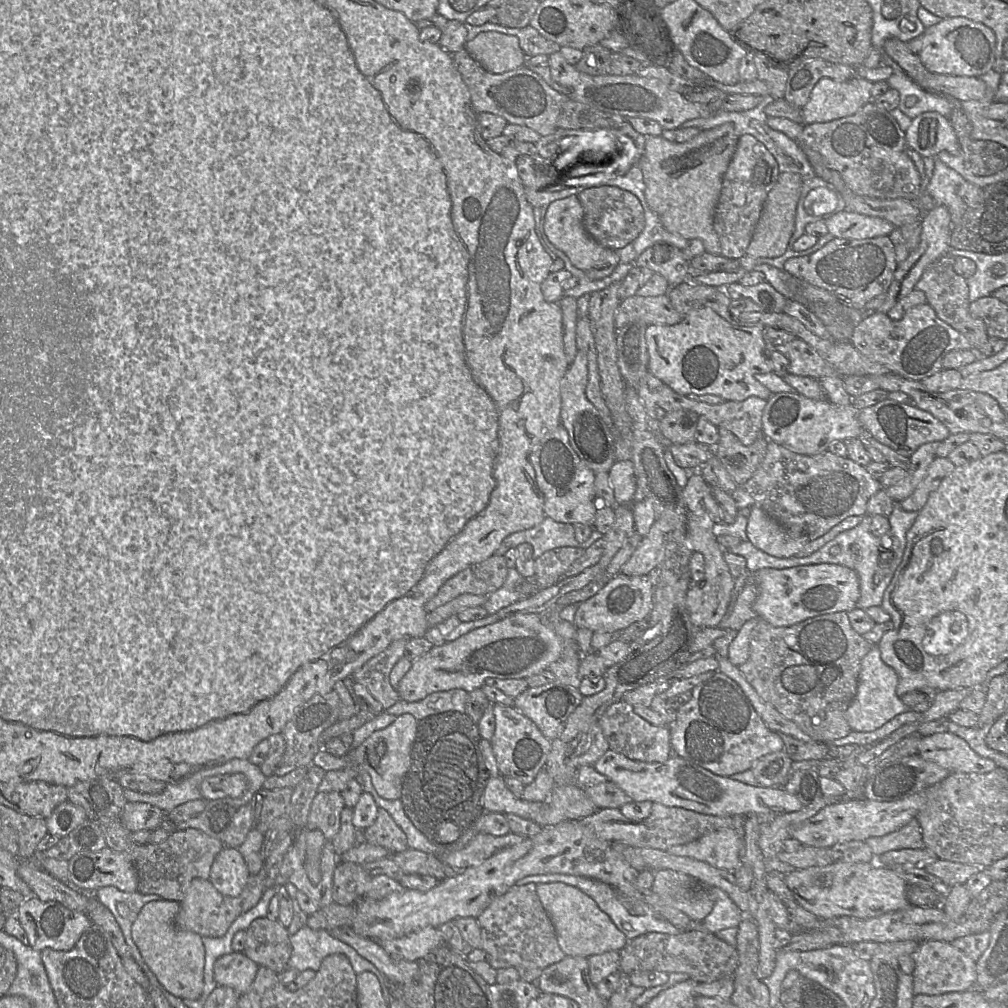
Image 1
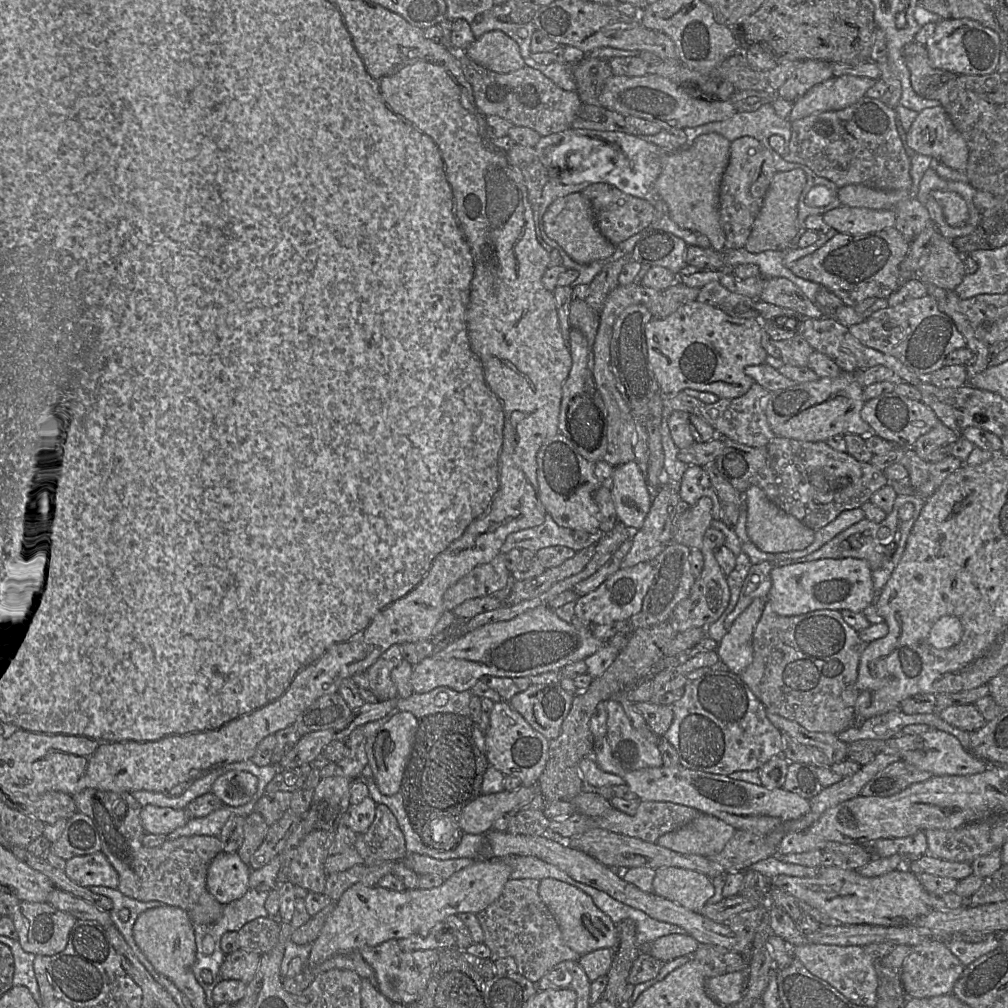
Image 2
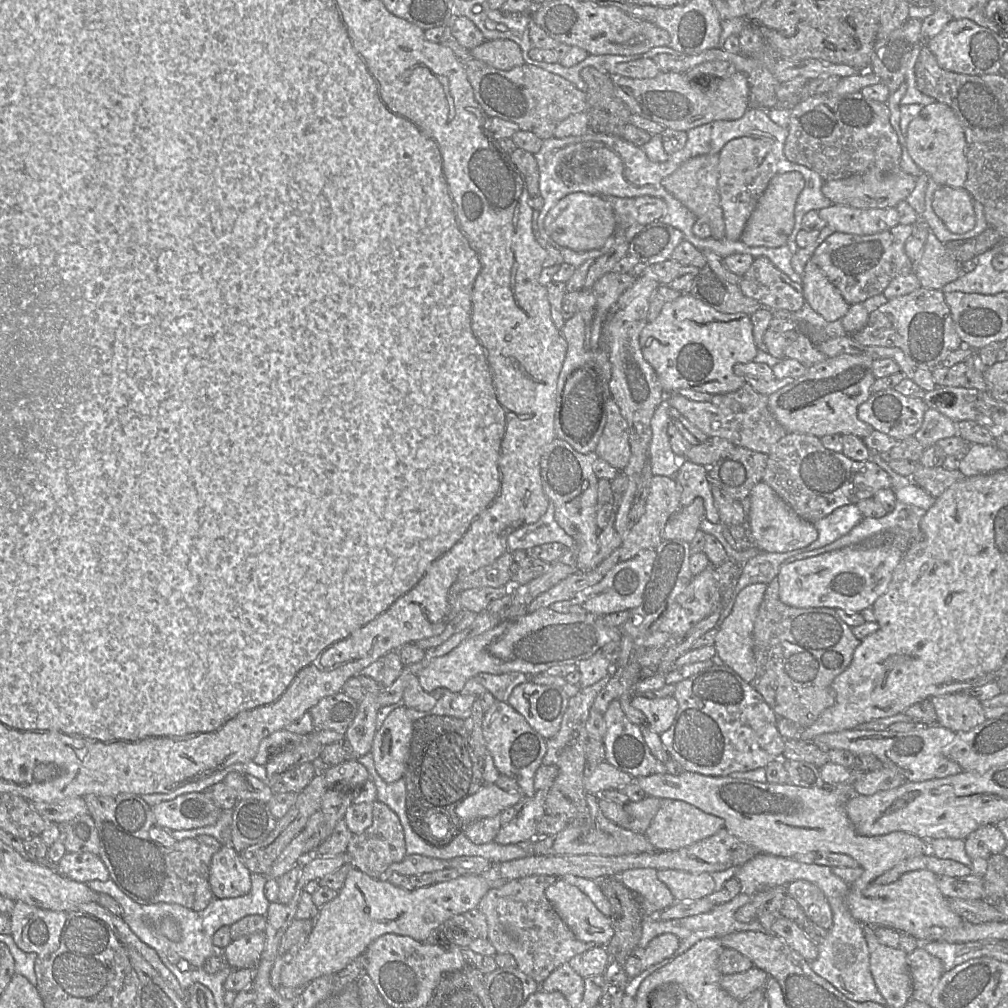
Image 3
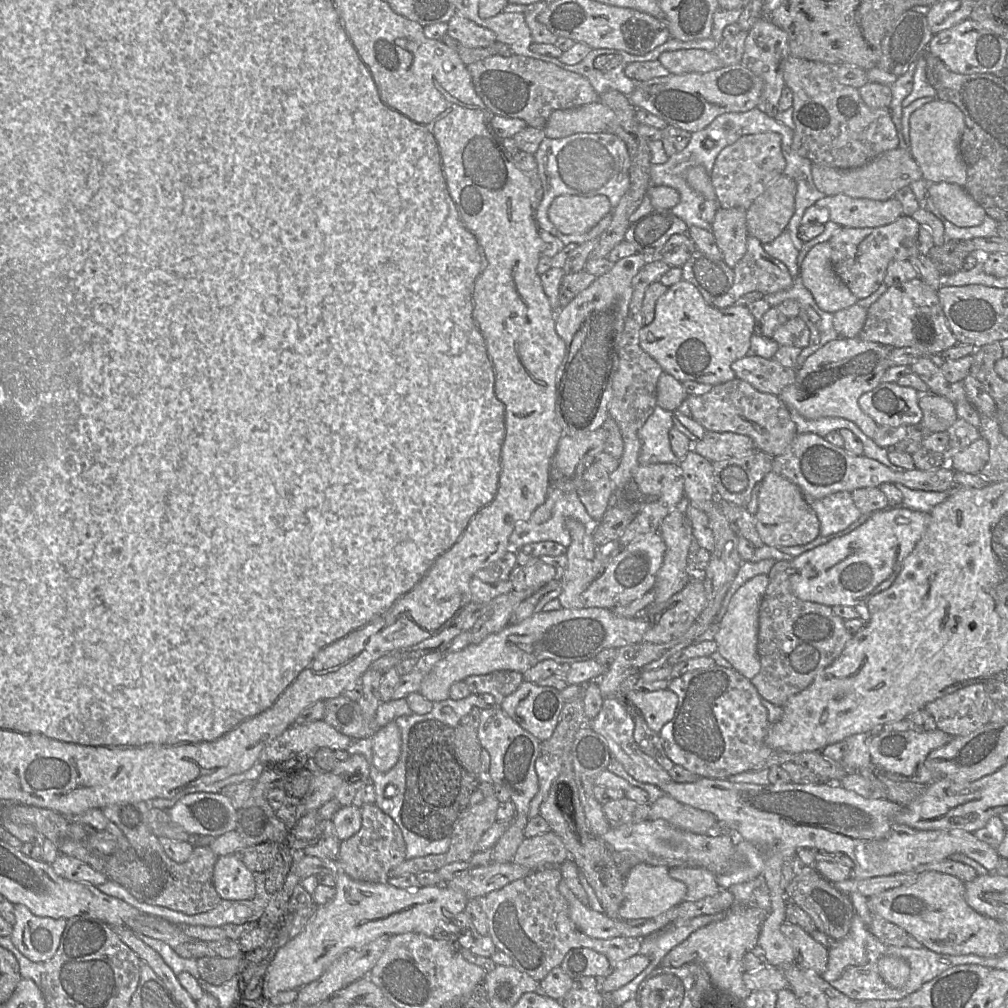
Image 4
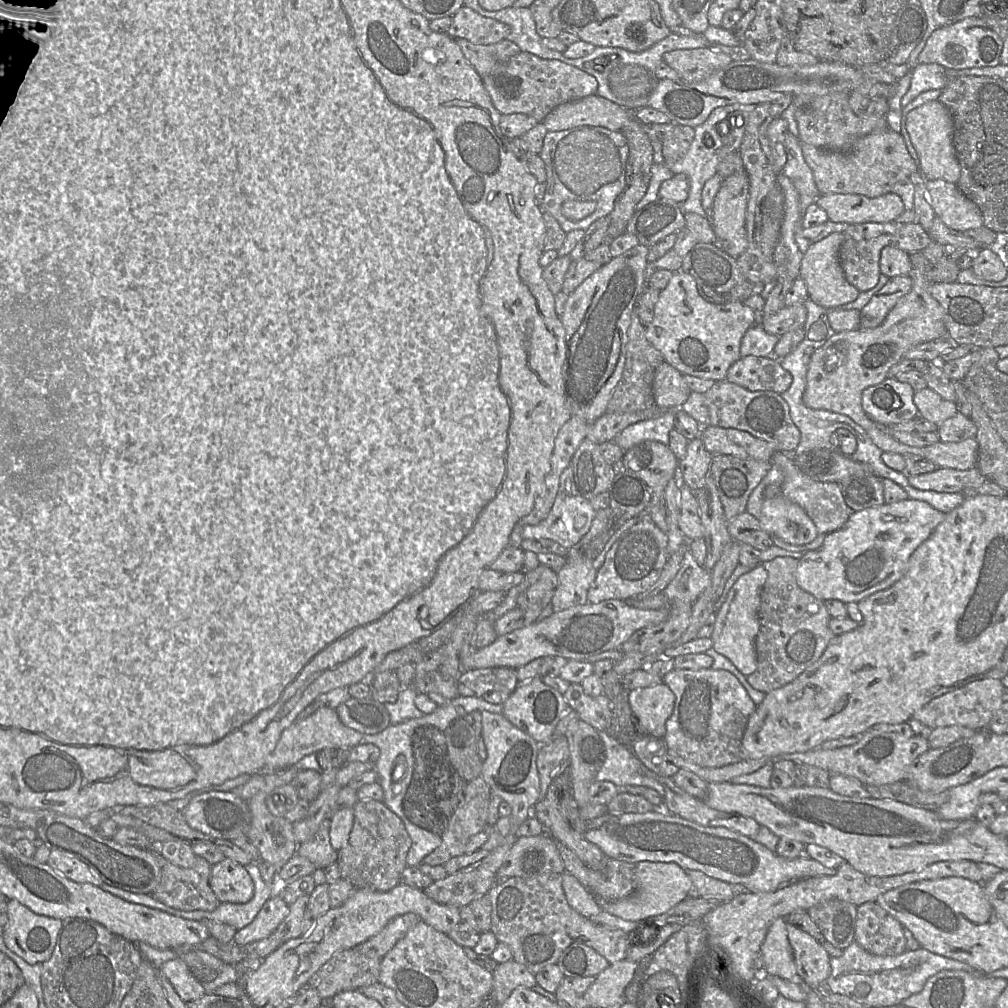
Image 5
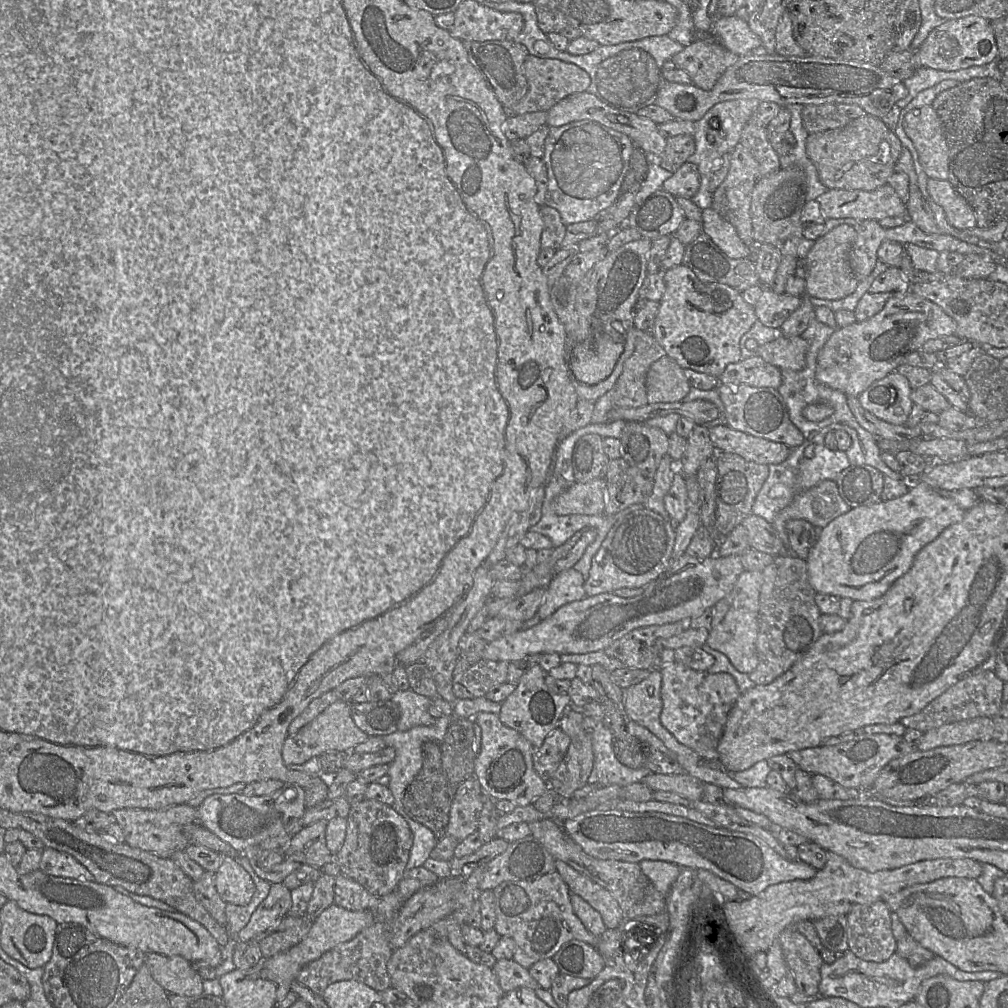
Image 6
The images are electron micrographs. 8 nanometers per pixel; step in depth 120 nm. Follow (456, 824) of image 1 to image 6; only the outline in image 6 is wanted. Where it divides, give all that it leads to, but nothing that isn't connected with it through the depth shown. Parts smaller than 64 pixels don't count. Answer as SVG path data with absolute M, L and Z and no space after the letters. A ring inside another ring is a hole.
M434 741L425 742L422 746L422 754L423 766L405 790L403 807L410 818L429 828L435 838L440 840L444 837L448 826L450 808L457 787L451 785L446 776L439 743Z

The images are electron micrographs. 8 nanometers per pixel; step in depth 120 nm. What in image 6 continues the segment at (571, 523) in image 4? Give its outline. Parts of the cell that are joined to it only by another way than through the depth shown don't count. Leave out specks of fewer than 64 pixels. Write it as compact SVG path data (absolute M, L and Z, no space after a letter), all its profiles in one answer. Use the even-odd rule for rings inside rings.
M574 568L555 575L545 588L537 615L541 620L545 620L563 605L586 597L584 583L583 575Z

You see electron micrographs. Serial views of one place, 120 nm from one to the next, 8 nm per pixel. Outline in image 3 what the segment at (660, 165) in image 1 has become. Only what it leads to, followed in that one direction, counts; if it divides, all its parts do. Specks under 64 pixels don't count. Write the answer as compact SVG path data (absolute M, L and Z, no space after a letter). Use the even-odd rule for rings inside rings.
M704 154L684 162L673 173L662 179L662 186L691 212L707 223L714 239L725 238L723 212L718 191L719 155Z

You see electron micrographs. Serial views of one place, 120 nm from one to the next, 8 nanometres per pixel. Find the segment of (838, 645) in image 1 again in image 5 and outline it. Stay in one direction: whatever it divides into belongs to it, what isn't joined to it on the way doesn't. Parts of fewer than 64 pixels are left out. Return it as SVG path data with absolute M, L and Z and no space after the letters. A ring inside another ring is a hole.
M776 557L763 563L768 572L768 578L762 588L758 611L759 631L755 638L757 669L747 676L747 681L753 688L764 693L781 688L796 679L822 656L830 641L835 637L829 628L831 615L824 601L804 591L797 584L798 562L799 559Z

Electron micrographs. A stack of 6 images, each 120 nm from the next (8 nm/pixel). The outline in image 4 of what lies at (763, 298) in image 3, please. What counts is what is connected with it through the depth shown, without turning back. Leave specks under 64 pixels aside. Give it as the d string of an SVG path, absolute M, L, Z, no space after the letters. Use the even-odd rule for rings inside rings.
M747 237L747 250L733 268L734 282L724 295L710 305L725 309L746 293L758 291L762 295L790 288L794 282L787 267L765 252L763 244L755 237Z

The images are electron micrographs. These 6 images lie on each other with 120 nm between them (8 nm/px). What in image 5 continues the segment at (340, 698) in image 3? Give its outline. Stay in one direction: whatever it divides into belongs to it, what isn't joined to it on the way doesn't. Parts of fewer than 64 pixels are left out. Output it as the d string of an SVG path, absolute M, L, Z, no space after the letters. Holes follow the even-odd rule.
M350 697L335 710L345 726L364 735L378 734L391 725L386 706L373 698Z

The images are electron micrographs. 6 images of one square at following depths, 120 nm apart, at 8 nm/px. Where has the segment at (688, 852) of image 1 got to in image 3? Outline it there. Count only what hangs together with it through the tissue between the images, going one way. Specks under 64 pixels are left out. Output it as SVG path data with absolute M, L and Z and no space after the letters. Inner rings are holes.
M662 799L662 804L645 832L645 837L658 851L675 851L709 838L725 827L722 818L708 814L680 800Z

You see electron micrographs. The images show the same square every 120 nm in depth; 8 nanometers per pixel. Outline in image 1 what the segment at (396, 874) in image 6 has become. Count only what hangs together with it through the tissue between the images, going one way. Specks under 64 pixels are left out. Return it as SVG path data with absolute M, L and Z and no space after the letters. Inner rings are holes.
M378 807L375 822L364 830L365 842L386 848L391 855L408 849L407 836L392 816Z

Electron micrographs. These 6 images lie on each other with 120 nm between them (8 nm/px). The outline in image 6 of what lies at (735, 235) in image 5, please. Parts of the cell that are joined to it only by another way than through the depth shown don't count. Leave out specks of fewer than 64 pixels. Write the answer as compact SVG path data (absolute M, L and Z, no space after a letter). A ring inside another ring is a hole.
M738 143L731 152L727 176L712 196L712 208L734 226L739 238L750 248L755 247L756 244L753 239L750 204L752 191L758 180L758 172L759 166L755 158Z

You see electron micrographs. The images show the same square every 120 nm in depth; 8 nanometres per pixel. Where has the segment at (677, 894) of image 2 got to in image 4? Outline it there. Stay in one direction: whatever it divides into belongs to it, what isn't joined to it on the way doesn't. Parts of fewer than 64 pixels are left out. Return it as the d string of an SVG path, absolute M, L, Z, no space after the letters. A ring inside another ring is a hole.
M680 866L669 870L671 878L683 882L687 887L686 900L697 901L714 896L721 891L716 875L700 866Z

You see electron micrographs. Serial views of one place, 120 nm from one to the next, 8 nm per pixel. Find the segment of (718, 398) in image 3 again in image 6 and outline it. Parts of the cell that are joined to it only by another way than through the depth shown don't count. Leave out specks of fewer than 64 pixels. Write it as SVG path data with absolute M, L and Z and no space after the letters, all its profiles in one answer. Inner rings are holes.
M719 384L716 390L724 405L729 427L752 436L783 443L791 449L804 441L802 432L791 422L786 403L777 389L757 388L745 384Z

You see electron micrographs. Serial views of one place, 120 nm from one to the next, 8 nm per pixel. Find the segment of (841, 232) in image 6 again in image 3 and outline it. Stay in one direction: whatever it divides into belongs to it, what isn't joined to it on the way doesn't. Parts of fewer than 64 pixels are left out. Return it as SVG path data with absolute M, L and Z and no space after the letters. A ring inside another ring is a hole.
M811 260L804 268L802 289L806 303L828 321L841 319L850 307L839 290Z

